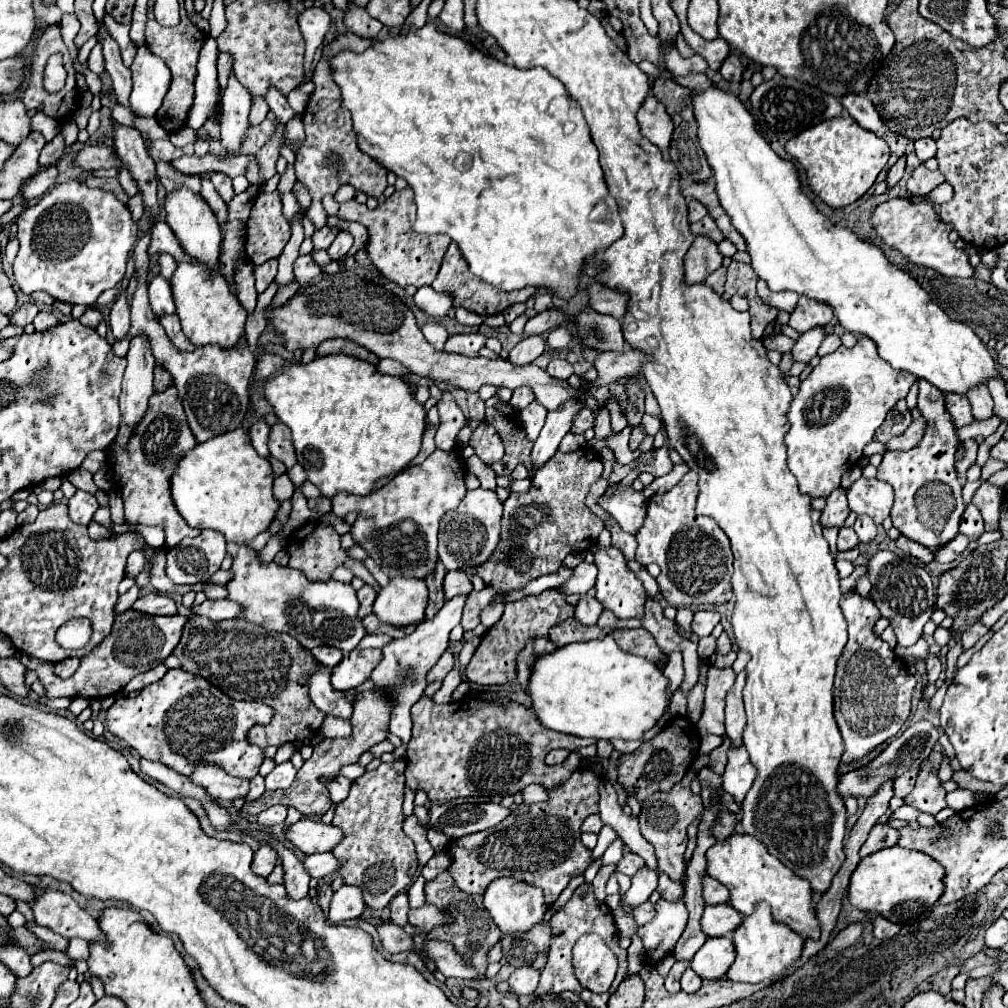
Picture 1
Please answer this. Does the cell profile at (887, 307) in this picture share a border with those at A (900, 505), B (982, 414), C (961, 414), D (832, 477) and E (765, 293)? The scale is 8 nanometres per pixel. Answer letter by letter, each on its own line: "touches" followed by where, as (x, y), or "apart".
A: touches (932, 384)
B: touches (975, 387)
C: touches (955, 393)
D: touches (886, 360)
E: touches (778, 291)

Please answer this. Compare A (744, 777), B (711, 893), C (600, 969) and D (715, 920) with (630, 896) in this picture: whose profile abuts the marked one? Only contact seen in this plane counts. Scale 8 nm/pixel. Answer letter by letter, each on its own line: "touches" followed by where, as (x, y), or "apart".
A: apart
B: apart
C: apart
D: apart

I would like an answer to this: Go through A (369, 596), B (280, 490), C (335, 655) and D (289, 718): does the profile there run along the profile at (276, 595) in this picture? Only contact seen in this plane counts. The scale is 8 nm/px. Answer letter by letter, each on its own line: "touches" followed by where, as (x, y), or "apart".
A: touches (359, 605)
B: apart
C: touches (330, 646)
D: touches (274, 630)

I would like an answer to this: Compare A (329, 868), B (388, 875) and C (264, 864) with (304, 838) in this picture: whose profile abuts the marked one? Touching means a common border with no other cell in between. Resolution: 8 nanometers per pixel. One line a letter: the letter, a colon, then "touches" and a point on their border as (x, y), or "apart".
A: touches (319, 852)
B: touches (342, 834)
C: apart

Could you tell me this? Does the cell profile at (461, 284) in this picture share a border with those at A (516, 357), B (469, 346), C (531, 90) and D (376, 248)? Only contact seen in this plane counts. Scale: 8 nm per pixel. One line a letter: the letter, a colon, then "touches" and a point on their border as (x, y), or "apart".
A: apart
B: apart
C: touches (482, 279)
D: touches (440, 263)

